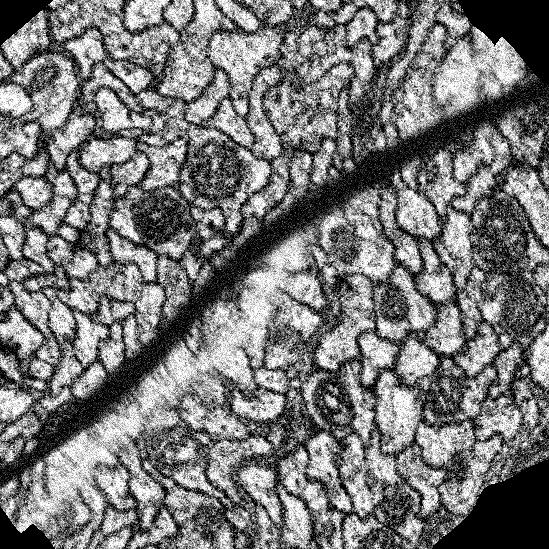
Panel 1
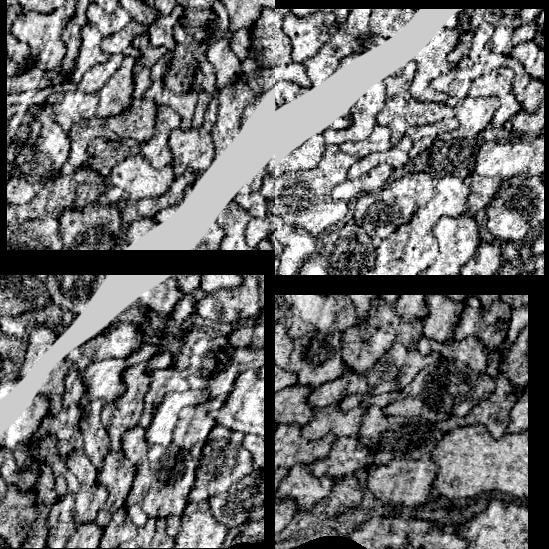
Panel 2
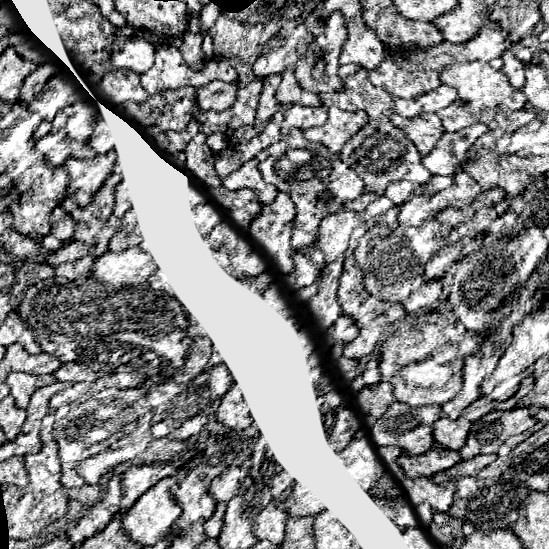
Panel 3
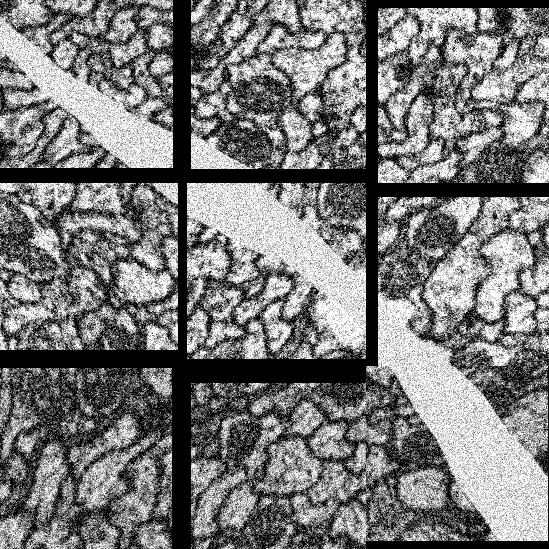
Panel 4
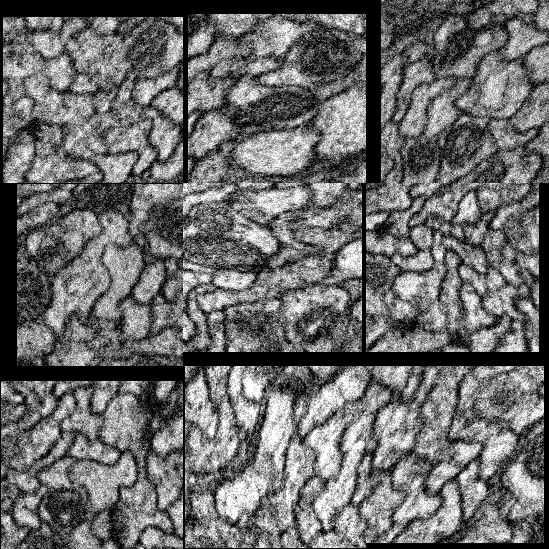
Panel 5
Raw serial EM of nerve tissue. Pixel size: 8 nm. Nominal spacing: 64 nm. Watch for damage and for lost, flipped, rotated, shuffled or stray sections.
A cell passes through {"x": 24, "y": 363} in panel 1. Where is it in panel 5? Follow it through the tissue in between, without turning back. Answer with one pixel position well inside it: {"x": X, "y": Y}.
{"x": 424, "y": 260}

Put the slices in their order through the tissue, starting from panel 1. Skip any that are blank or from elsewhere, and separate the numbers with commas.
1, 3, 4, 2, 5

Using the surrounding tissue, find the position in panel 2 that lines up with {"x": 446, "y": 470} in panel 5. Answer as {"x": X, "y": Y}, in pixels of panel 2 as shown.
{"x": 262, "y": 225}

